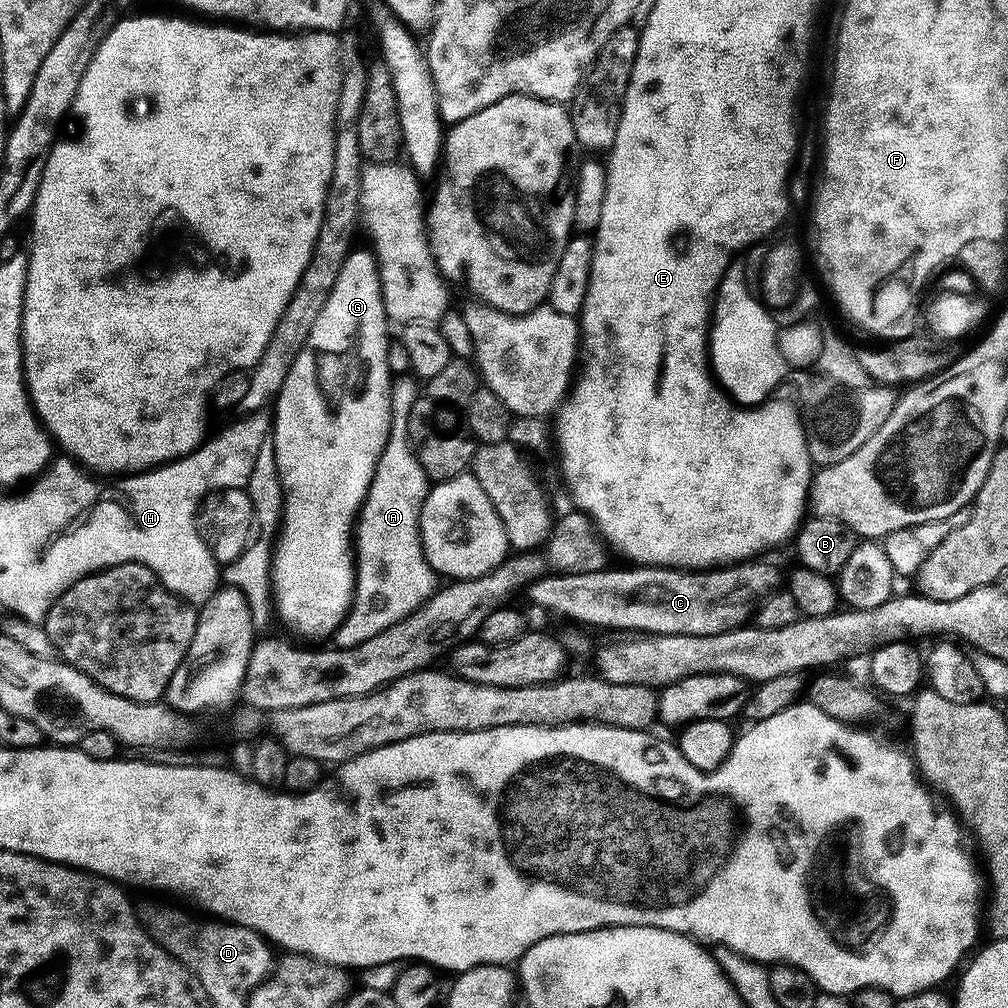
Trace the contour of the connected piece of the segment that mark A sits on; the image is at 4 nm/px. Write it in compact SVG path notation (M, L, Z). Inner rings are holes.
M412 374L397 375L392 381L392 429L354 528L358 580L368 591L368 612L376 619L370 626L372 632L381 632L386 627L385 621L401 620L422 607L438 587L437 573L428 565L420 542L420 511L430 481L408 439L410 406L418 399L416 384L417 377ZM392 599L396 599L396 604ZM383 616L385 621L380 621Z

